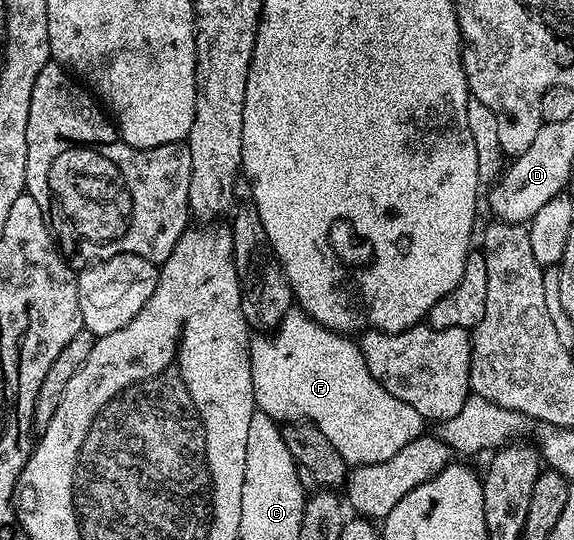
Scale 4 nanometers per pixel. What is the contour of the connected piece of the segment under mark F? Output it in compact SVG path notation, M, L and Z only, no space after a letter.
M293 309L271 333L256 333L248 344L252 384L257 408L275 421L307 421L321 431L338 449L345 463L357 467L384 462L417 438L426 427L418 409L410 409L406 401L398 401L370 373L360 344L347 334L332 331L314 322L304 311Z

